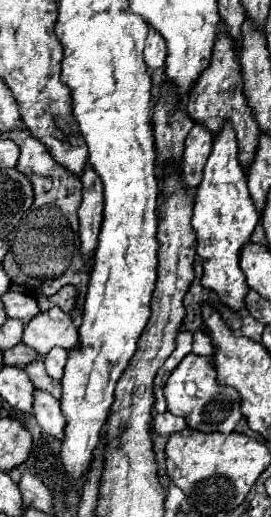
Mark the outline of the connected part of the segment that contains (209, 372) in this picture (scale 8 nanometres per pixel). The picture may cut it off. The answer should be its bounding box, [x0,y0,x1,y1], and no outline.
[154,332,242,434]

